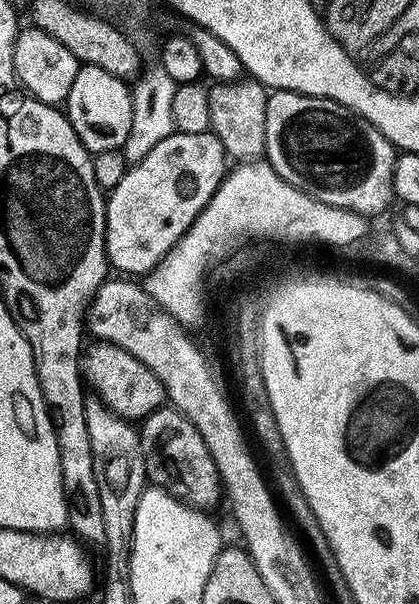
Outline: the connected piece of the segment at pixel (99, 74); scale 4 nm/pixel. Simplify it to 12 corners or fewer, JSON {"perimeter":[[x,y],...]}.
{"perimeter":[[81,65],[63,105],[90,155],[124,150],[133,95]]}

